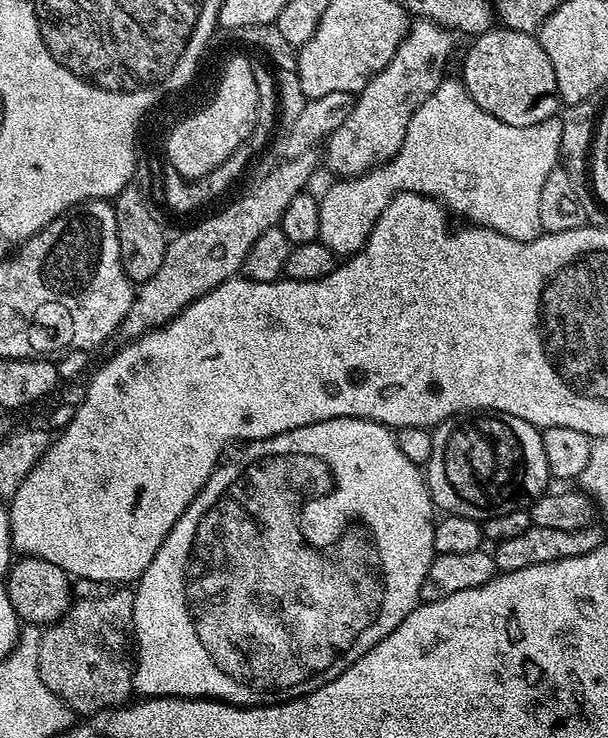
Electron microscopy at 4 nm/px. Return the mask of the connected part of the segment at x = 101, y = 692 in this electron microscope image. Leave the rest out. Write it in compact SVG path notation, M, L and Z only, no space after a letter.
M117 587L106 598L76 600L61 620L40 633L38 670L46 686L84 718L106 708L121 707L134 696L134 595L124 588Z

